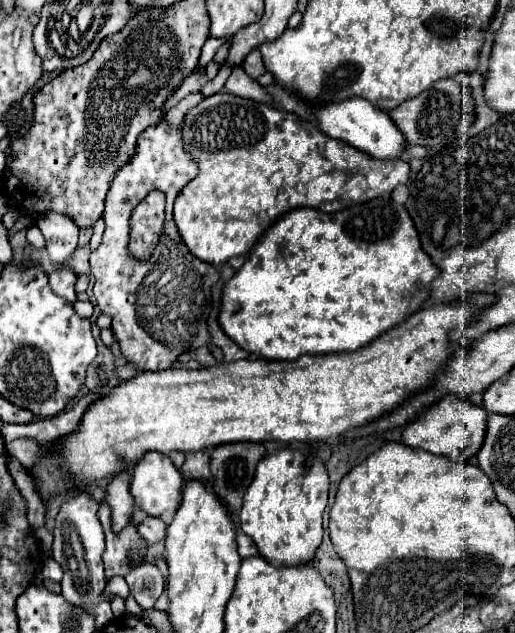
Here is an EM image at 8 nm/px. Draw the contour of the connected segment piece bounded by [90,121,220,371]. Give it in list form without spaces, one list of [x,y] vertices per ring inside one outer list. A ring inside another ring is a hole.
[[[164,121],[156,127],[148,127],[148,131],[140,135],[136,155],[116,173],[106,197],[106,211],[102,217],[106,231],[102,245],[90,255],[90,273],[94,275],[92,293],[100,311],[112,317],[110,329],[120,343],[122,357],[138,371],[168,369],[182,353],[196,351],[210,343],[208,297],[220,275],[214,265],[196,259],[184,247],[172,219],[174,199],[196,177],[196,173],[196,163],[182,149],[180,131],[170,129]],[[152,189],[166,193],[166,223],[152,259],[140,263],[126,253],[128,215]]]

